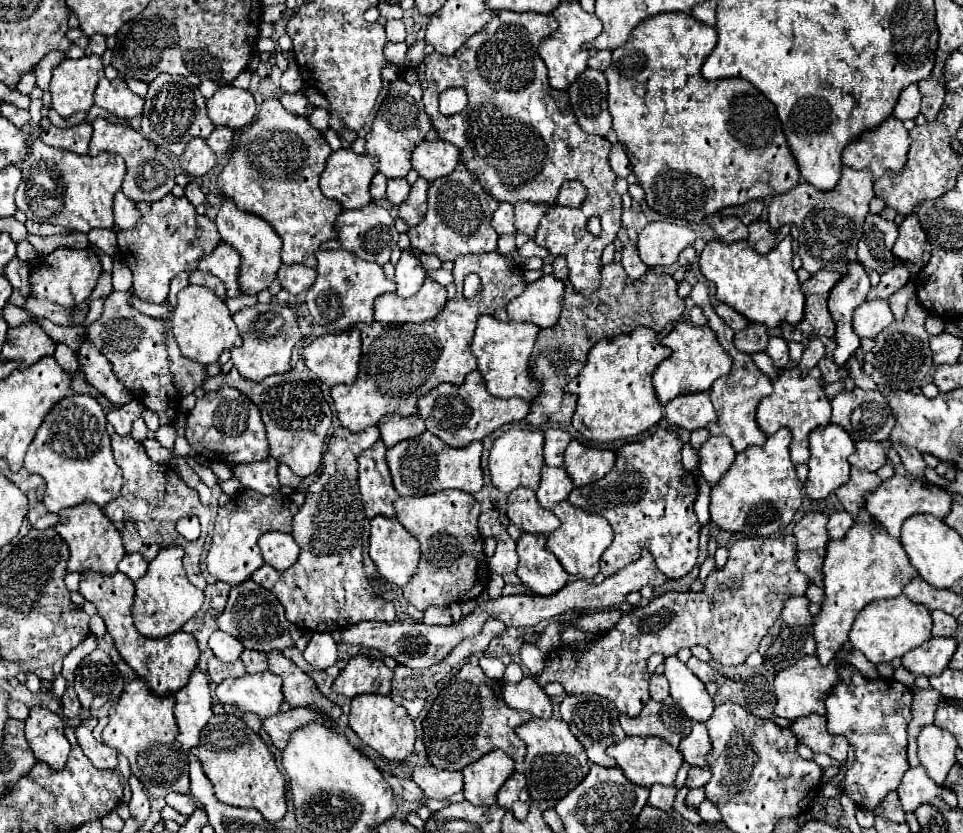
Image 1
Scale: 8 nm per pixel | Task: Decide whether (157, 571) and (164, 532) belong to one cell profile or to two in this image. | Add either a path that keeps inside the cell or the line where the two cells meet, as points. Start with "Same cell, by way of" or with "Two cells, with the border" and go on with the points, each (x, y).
Two cells, with the border (149, 563), (160, 553), (160, 550), (170, 546), (181, 546), (185, 550), (183, 565), (185, 566), (188, 580), (194, 586), (204, 591)

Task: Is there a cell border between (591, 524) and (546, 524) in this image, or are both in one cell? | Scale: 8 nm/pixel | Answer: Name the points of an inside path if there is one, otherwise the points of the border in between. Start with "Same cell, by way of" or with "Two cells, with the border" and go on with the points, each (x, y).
Two cells, with the border (547, 537), (554, 530), (557, 530), (557, 527), (560, 527), (561, 524), (552, 510)

